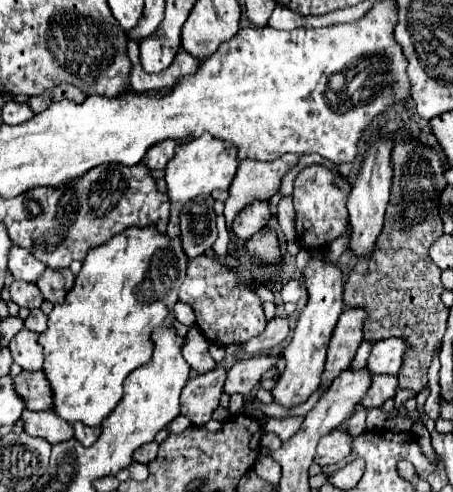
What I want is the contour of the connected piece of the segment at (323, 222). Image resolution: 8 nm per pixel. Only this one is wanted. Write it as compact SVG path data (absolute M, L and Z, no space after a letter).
M311 165L305 167L295 179L295 229L297 229L297 245L307 251L321 251L331 245L337 237L347 231L347 195L349 195L349 181L339 173L323 167Z

